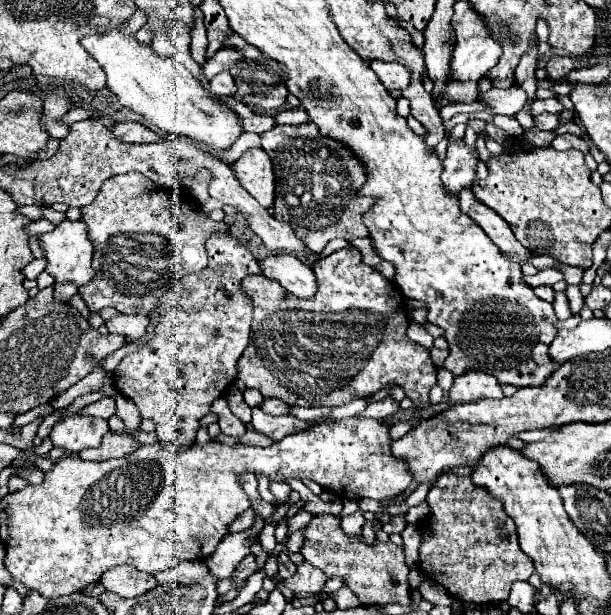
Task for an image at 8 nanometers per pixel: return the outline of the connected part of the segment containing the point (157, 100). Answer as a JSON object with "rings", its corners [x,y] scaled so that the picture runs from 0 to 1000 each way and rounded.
{"rings":[[[200,44],[180,47],[170,57],[137,60],[137,76],[170,112],[177,141],[183,151],[190,151],[196,171],[229,187],[245,207],[282,220],[318,223],[354,242],[376,242],[399,216],[390,187],[367,167],[347,161],[327,132],[318,128],[298,102],[285,96],[265,96],[219,60],[203,60]]]}

